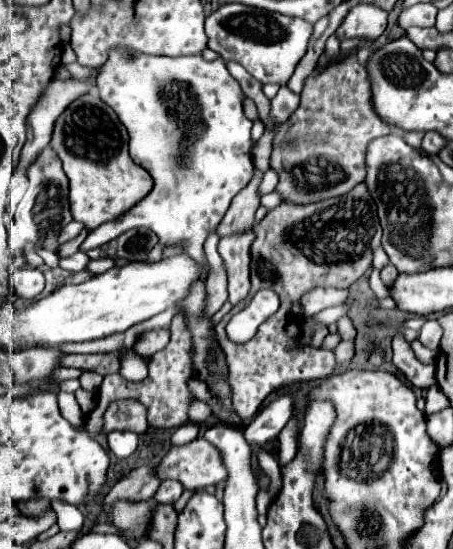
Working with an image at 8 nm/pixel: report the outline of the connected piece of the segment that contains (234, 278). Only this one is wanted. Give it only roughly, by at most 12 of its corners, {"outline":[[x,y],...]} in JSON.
{"outline":[[251,231],[225,237],[217,251],[229,277],[229,301],[249,293]]}

